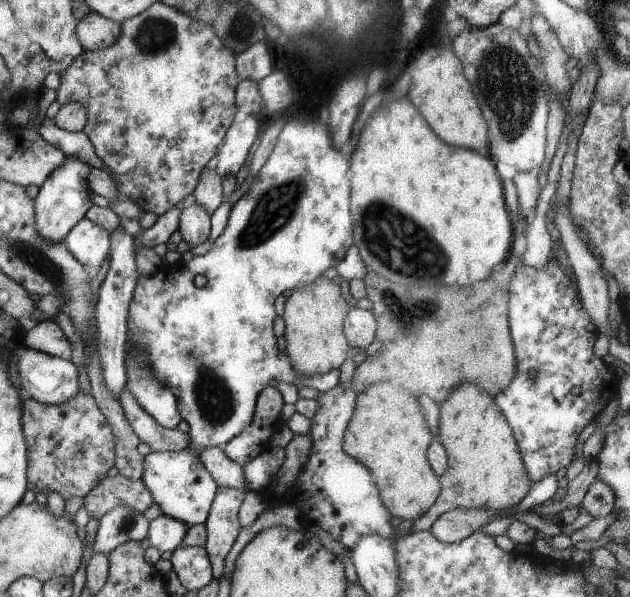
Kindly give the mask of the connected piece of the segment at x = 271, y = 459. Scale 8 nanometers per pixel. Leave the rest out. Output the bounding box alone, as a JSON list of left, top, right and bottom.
[241,447,284,492]

